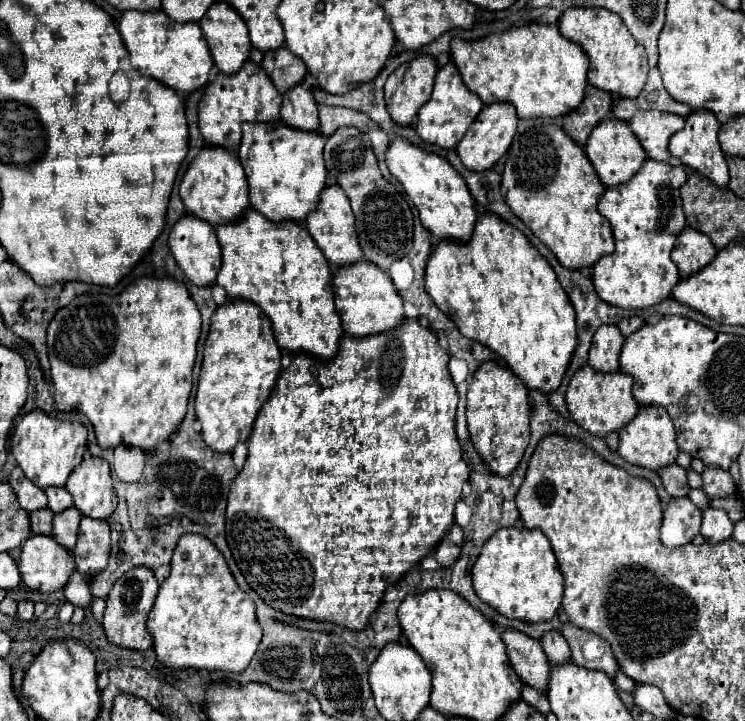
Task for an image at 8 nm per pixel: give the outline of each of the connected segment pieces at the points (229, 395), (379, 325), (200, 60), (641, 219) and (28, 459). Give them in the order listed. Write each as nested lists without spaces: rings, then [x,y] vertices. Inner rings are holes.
[[[227,300],[211,316],[211,330],[203,346],[195,414],[201,422],[205,444],[217,452],[231,452],[239,440],[247,440],[255,416],[269,398],[281,372],[281,350],[273,338],[271,320],[249,300]]]
[[[359,260],[347,266],[339,266],[333,272],[333,292],[343,330],[349,336],[369,336],[387,332],[389,328],[401,324],[401,320],[405,318],[403,300],[395,292],[389,274],[371,262]]]
[[[125,10],[119,18],[119,34],[129,52],[131,66],[143,76],[161,80],[165,86],[185,94],[207,84],[213,58],[197,22],[181,24],[171,20],[161,10]]]
[[[647,158],[639,168],[639,172],[629,182],[617,184],[613,188],[605,188],[599,200],[599,212],[611,222],[615,250],[613,254],[607,254],[593,264],[593,286],[599,298],[605,300],[607,304],[613,304],[619,308],[649,308],[669,298],[671,288],[679,280],[679,270],[669,254],[677,234],[685,226],[685,214],[679,198],[679,188],[681,184],[685,184],[685,180],[687,180],[687,172],[683,166],[671,166],[653,158]]]
[[[37,408],[27,412],[17,422],[9,438],[9,452],[15,456],[17,464],[35,486],[47,488],[47,486],[65,486],[69,472],[83,460],[85,444],[87,444],[87,428],[83,422],[57,420]]]

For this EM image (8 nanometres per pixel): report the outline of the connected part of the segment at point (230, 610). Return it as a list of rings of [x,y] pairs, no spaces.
[[[183,534],[179,538],[171,558],[171,574],[161,582],[155,606],[149,614],[149,630],[153,634],[157,658],[163,664],[175,670],[201,668],[209,672],[243,672],[249,666],[263,636],[255,616],[255,602],[239,588],[217,546],[201,534]]]

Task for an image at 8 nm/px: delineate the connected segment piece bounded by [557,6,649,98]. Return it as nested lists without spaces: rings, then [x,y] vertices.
[[[567,8],[559,18],[559,30],[565,38],[575,40],[589,58],[589,84],[619,96],[635,98],[647,78],[645,48],[631,36],[623,20],[605,8]]]

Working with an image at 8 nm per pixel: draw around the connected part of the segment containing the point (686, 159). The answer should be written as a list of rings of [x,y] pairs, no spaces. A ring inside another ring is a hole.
[[[693,110],[689,116],[687,116],[687,124],[683,130],[675,132],[669,140],[669,152],[673,156],[677,156],[685,166],[701,172],[703,176],[707,176],[709,180],[713,180],[717,186],[727,186],[729,182],[729,170],[727,170],[727,164],[725,164],[725,154],[721,152],[719,148],[719,142],[717,142],[717,132],[719,132],[719,122],[717,118],[713,116],[713,112],[709,110]]]

